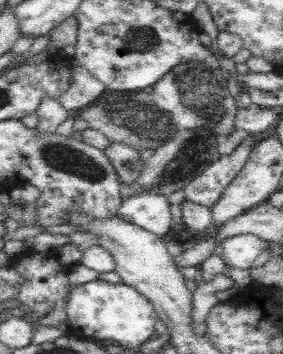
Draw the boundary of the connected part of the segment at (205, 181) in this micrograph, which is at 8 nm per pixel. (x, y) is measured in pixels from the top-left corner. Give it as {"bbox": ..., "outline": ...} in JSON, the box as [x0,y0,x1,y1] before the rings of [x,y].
{"bbox":[183,135,256,206],"outline":[[[252,135],[244,138],[234,150],[229,150],[218,161],[211,163],[202,175],[198,175],[187,183],[186,187],[183,187],[185,199],[198,205],[213,206],[225,187],[238,175],[242,165],[246,163],[256,137]]]}

